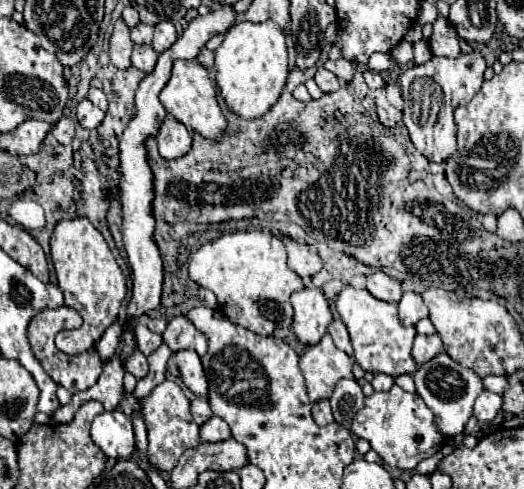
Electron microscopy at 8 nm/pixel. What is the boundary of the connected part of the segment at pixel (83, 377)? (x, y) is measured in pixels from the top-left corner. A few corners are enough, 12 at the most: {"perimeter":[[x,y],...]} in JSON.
{"perimeter":[[62,305],[28,323],[44,371],[70,393],[90,389],[104,367],[92,347],[66,355],[54,345],[82,317]]}

